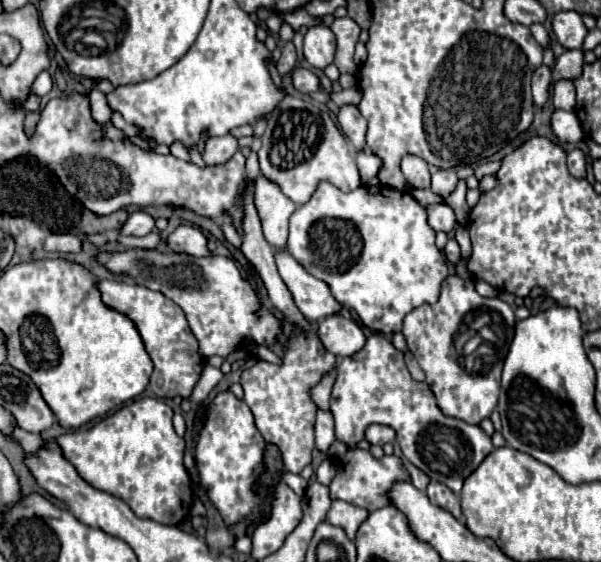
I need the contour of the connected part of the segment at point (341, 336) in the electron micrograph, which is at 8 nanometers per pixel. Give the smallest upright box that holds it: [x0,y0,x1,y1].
[318,314,366,356]

